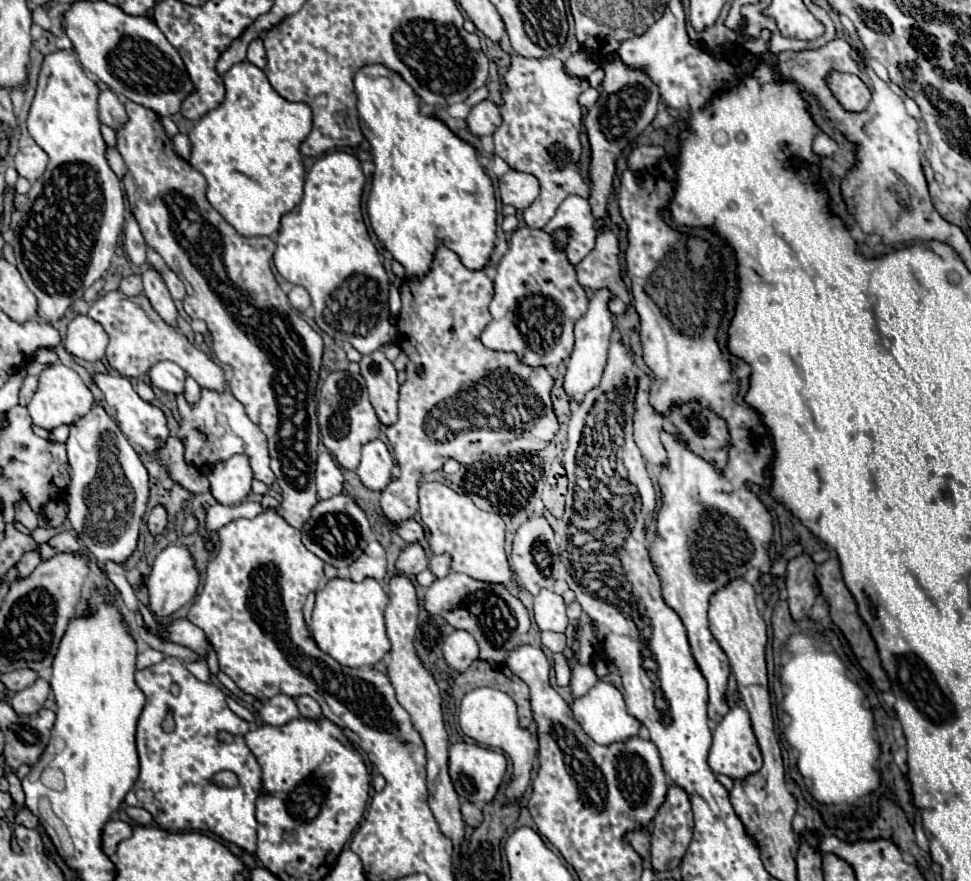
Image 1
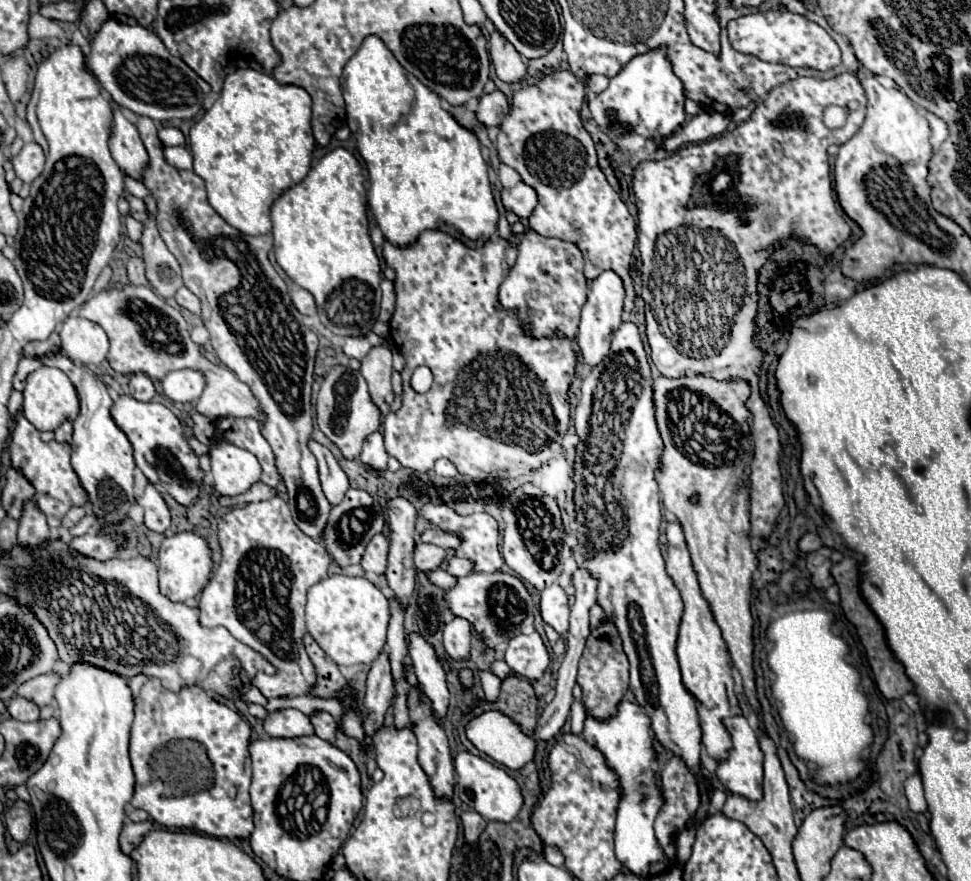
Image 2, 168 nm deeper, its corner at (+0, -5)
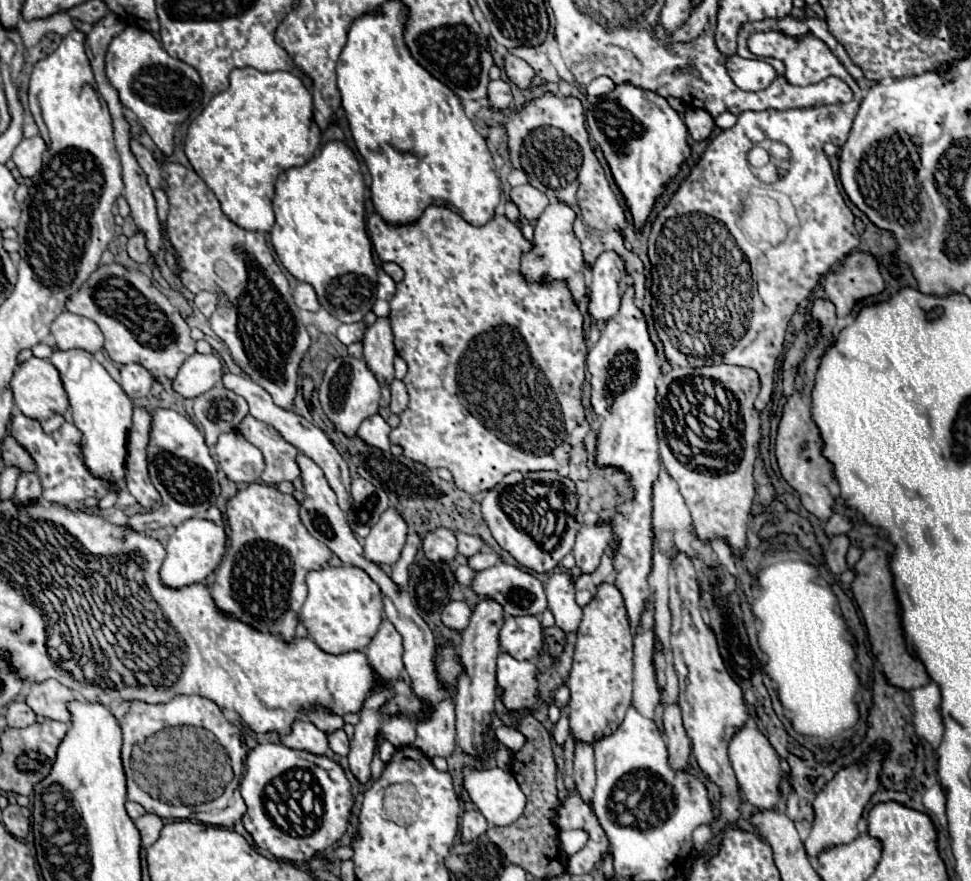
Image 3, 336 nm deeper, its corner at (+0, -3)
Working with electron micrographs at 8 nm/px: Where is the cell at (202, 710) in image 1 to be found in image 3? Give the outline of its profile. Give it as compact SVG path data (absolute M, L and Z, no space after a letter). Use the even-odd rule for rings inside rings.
M175 696L167 704L131 702L119 726L123 732L121 760L127 776L127 798L131 802L141 804L147 812L161 818L187 818L213 826L233 828L243 818L247 808L239 794L239 782L245 770L247 748L241 730L225 720L217 704L201 696Z

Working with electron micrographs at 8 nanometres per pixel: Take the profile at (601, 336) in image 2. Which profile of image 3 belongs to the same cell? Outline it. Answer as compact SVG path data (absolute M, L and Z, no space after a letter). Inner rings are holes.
M603 252L591 268L593 282L589 286L589 312L593 320L609 320L617 314L629 284L623 258L617 256L617 252Z

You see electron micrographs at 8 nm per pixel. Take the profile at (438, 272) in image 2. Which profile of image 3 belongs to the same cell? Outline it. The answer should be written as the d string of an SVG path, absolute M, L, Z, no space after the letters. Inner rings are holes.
M429 206L421 214L419 220L403 226L387 224L379 214L371 214L367 220L367 230L373 242L373 250L377 252L381 262L395 262L405 270L403 282L397 284L397 292L391 300L391 328L395 334L395 348L397 354L407 362L407 376L403 378L407 392L411 396L411 402L407 410L401 414L401 424L391 430L391 442L403 446L403 454L415 462L421 462L425 466L445 466L457 484L457 488L479 494L487 492L495 484L499 484L509 472L531 472L531 470L557 470L565 466L571 458L571 444L569 434L573 432L573 426L577 428L585 420L585 408L581 402L583 396L583 382L585 382L585 358L587 358L587 346L585 346L585 334L583 334L583 314L579 312L569 286L565 280L549 280L549 282L529 282L521 274L521 256L525 250L531 250L533 244L525 240L521 234L521 228L517 222L507 220L501 214L495 214L487 224L473 226L465 222L459 214L449 210L447 206ZM461 390L467 392L467 402L461 394Z

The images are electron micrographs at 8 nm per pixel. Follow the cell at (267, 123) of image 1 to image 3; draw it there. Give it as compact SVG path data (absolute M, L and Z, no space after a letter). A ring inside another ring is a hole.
M233 68L229 88L215 94L189 124L185 156L235 224L269 232L275 224L271 200L277 176L311 160L319 142L321 130L313 120L313 98L297 74Z

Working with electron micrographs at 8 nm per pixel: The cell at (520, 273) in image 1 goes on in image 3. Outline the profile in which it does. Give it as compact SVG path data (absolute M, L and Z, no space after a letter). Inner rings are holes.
M551 200L545 212L537 218L533 250L523 256L521 272L527 276L527 280L543 280L543 278L567 280L575 302L579 302L585 296L587 286L583 278L581 242L573 234L573 220L575 220L575 212L573 208L569 208L569 204L561 204L561 200Z

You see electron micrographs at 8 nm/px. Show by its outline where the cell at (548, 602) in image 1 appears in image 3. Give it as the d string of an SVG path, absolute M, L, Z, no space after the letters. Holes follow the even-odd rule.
M557 570L545 584L547 602L555 616L555 624L565 632L577 632L581 622L581 606L575 602L575 584L569 572Z

